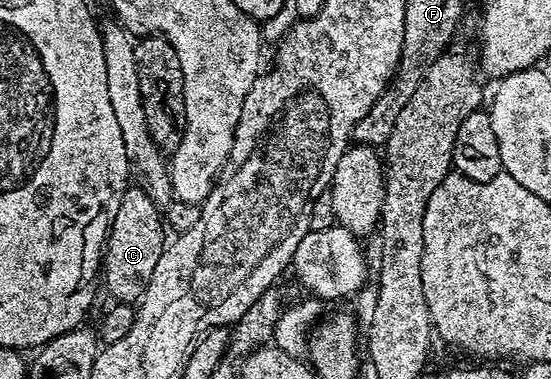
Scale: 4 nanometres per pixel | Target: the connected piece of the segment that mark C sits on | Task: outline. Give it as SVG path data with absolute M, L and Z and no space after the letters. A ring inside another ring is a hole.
M128 188L120 200L120 208L116 208L116 216L110 225L110 235L106 237L104 257L100 267L101 277L106 278L106 290L118 304L134 304L148 288L148 280L152 280L152 271L156 263L166 251L168 237L164 225L163 211L152 201L145 190Z

